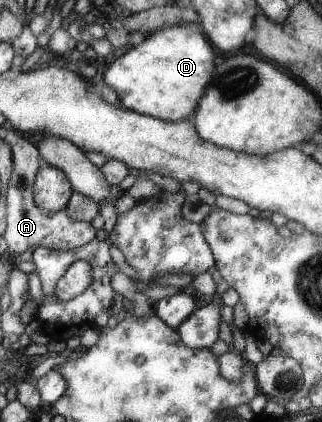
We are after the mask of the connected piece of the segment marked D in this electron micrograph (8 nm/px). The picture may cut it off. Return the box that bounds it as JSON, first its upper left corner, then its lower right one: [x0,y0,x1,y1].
[103,25,215,122]

